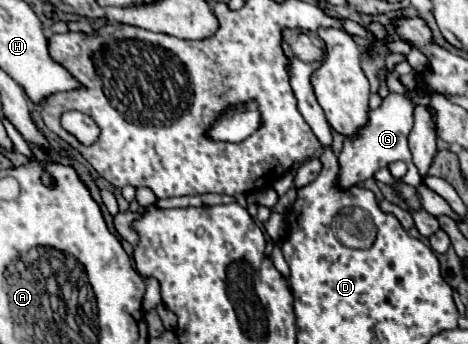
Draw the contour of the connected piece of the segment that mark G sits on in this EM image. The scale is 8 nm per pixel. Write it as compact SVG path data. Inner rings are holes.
M390 92L382 104L370 112L372 120L368 120L368 124L360 130L360 136L350 140L346 138L344 140L344 148L338 156L338 164L340 164L340 172L338 172L338 182L336 186L338 188L352 188L352 186L358 186L362 184L364 180L372 178L372 174L380 168L386 168L388 164L400 160L400 162L410 162L412 160L412 154L410 154L410 148L408 148L408 134L414 126L414 108L416 106L424 106L432 116L436 112L432 112L432 96L430 92Z

